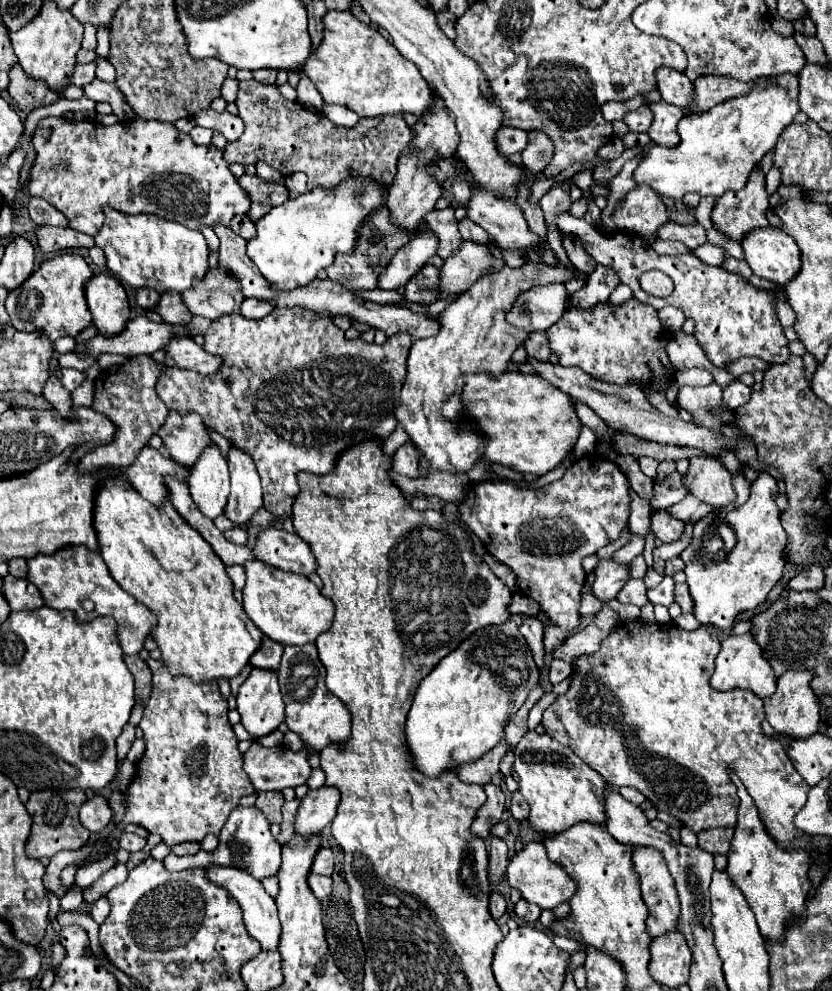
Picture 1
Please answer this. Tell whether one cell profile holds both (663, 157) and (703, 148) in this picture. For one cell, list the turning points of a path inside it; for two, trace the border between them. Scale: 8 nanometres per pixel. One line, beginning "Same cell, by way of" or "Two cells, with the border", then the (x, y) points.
Same cell, by way of (680, 157)

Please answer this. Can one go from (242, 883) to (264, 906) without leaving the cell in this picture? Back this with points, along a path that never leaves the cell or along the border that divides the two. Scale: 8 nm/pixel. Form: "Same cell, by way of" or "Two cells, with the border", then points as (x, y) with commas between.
Same cell, by way of (261, 898)

